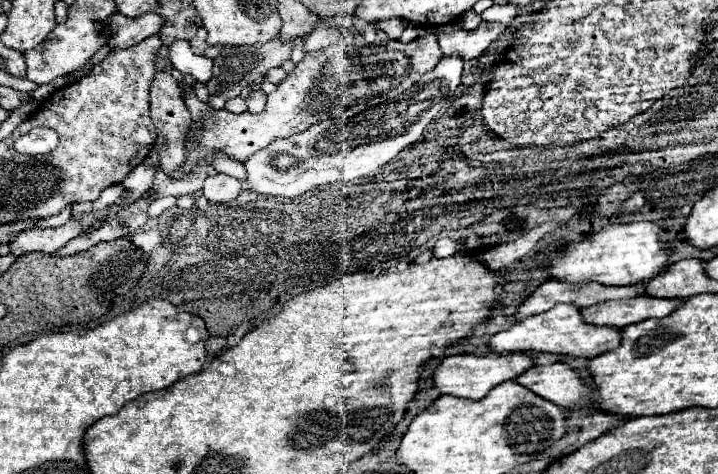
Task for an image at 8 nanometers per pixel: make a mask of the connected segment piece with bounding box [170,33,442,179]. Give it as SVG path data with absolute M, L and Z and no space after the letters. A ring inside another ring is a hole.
M424 33L416 37L410 43L402 41L388 41L384 45L366 45L356 51L356 45L332 45L324 51L306 53L304 59L296 65L296 69L268 95L266 107L262 113L228 113L226 109L218 113L210 113L206 109L206 103L202 103L190 85L182 83L182 97L186 107L192 113L192 119L206 117L206 129L198 137L198 147L194 147L192 141L186 143L186 163L172 173L170 177L178 179L188 169L192 169L196 163L212 163L212 153L216 149L228 153L232 159L246 161L252 153L266 147L270 141L280 137L290 137L296 133L306 131L310 125L340 117L340 119L352 119L360 111L374 107L390 97L402 95L414 81L418 81L426 71L434 69L438 61L442 59L442 51L438 45L436 33ZM356 81L366 81L368 89L356 89Z

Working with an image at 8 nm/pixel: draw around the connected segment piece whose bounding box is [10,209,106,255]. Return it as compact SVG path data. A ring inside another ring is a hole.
M106 209L86 215L82 221L70 219L66 225L56 227L56 229L28 229L28 231L22 231L18 235L18 239L14 243L10 243L10 249L12 249L14 255L24 255L24 253L30 253L30 251L42 251L42 253L50 255L56 249L64 247L78 233L82 233L82 225L90 225L90 221L94 221L94 217L102 217L102 213L106 213Z

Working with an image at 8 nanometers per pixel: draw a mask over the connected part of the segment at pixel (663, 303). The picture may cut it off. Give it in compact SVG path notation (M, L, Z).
M640 295L634 299L622 299L622 301L606 301L598 303L594 307L582 309L584 321L592 325L610 325L610 327L626 327L632 323L638 323L642 319L650 317L666 317L672 311L676 311L684 299L662 299L662 297L650 297Z

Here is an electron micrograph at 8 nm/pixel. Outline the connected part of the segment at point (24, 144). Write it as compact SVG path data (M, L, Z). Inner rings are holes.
M36 127L30 133L16 139L16 151L24 155L38 155L48 153L58 145L58 135L50 127Z

